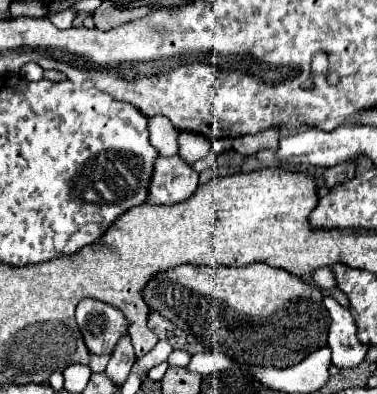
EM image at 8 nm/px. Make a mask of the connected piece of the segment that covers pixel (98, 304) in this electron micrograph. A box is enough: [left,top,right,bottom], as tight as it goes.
[75,299,127,355]

